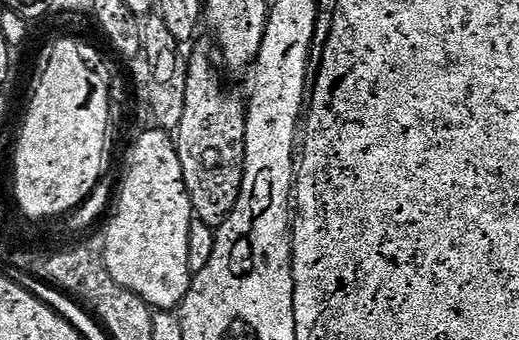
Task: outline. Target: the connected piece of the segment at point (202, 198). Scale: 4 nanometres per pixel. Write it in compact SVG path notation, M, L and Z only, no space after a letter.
M196 55L192 60L188 59L186 68L188 84L185 87L185 108L181 124L174 132L176 152L182 161L182 173L188 186L188 195L192 199L195 218L216 229L236 207L240 196L236 187L242 189L244 184L244 160L240 157L240 111L246 107L246 103L243 98L235 99L220 88L216 71L206 56Z

